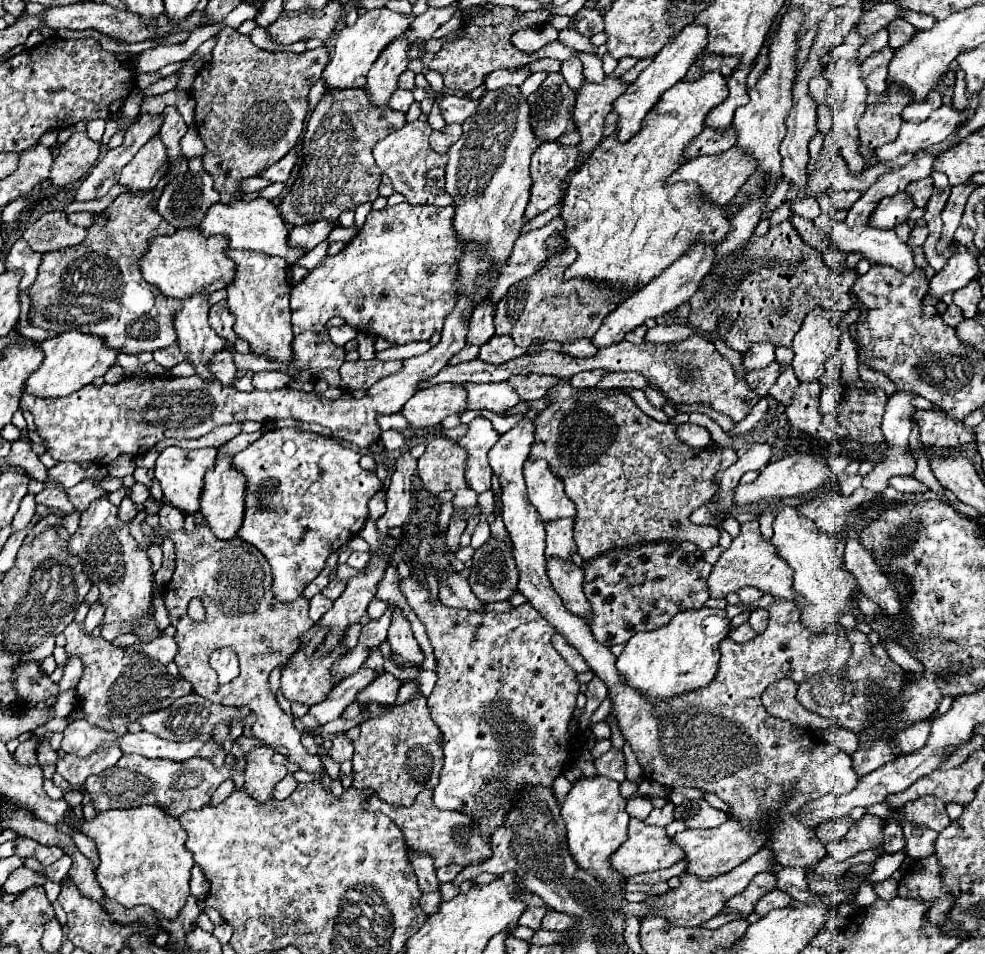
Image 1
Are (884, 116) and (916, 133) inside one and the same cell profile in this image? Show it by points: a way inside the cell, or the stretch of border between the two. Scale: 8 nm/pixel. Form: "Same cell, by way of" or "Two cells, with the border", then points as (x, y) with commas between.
Two cells, with the border (870, 153), (872, 151), (875, 151), (877, 148), (880, 148), (881, 146), (888, 144), (889, 142), (894, 142), (897, 139), (901, 124), (904, 121)

